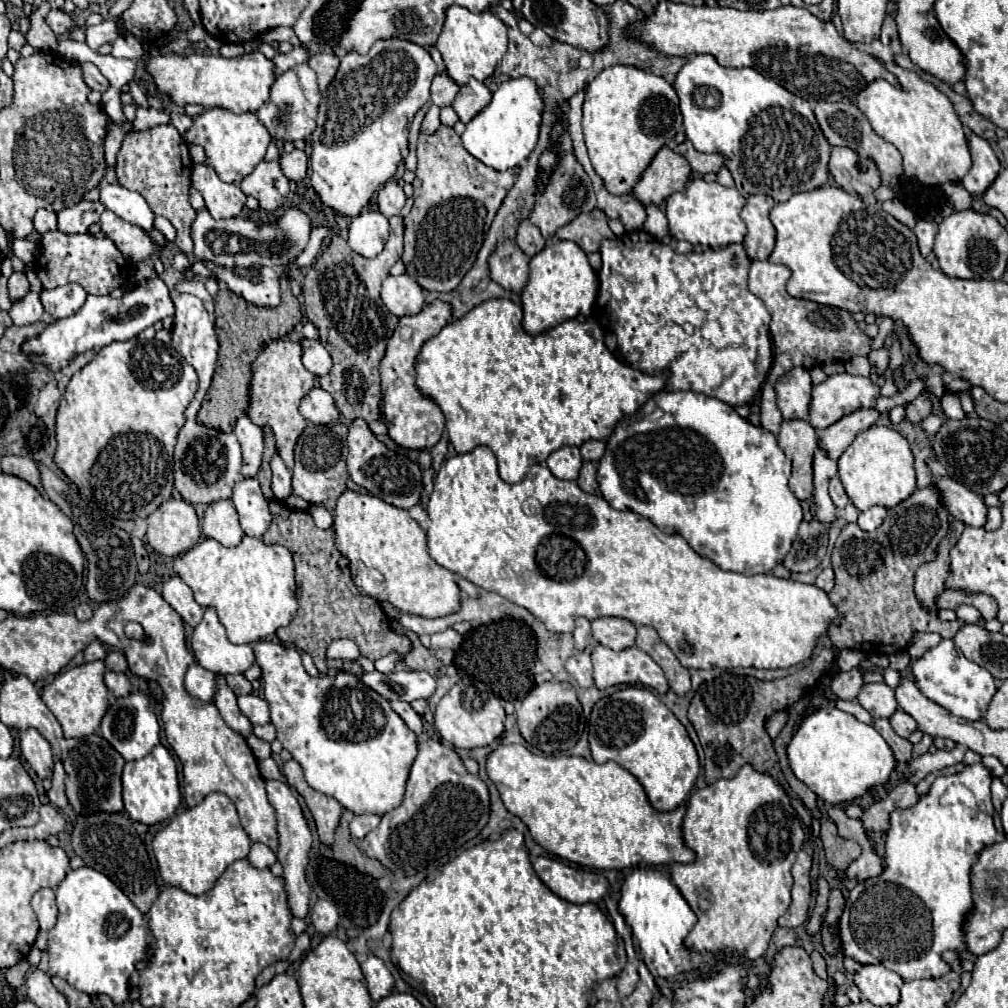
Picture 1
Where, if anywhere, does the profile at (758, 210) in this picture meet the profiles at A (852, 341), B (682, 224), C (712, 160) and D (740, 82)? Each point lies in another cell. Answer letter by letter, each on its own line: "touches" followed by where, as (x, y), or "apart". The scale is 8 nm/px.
A: touches (758, 259)
B: touches (743, 220)
C: apart
D: touches (763, 194)

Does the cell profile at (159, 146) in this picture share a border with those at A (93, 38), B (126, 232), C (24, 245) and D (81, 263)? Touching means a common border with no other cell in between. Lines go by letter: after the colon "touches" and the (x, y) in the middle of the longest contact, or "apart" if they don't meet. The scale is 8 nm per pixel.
A: apart
B: apart
C: apart
D: apart

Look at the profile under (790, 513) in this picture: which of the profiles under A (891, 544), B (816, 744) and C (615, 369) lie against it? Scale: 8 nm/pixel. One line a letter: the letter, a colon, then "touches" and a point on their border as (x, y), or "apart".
A: apart
B: apart
C: touches (634, 413)

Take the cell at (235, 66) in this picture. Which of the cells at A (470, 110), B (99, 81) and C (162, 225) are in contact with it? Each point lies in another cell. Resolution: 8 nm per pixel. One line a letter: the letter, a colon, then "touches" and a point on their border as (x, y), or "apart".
A: apart
B: apart
C: apart

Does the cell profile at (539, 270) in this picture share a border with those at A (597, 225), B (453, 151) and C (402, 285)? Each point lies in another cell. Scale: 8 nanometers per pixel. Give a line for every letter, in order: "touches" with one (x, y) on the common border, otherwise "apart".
A: touches (572, 242)
B: apart
C: apart

